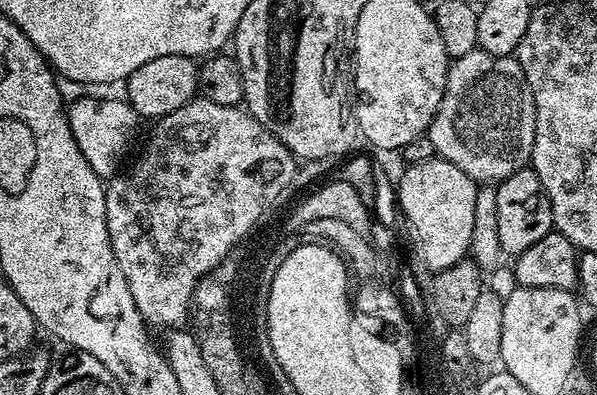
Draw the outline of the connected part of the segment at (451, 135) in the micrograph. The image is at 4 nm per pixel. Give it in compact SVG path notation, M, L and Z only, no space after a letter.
M479 48L455 59L449 65L444 95L440 107L436 109L436 117L432 120L430 130L434 135L437 155L462 168L462 172L472 175L472 181L477 184L503 180L514 172L525 169L532 161L536 135L536 105L530 92L530 84L526 84L522 64L514 56L495 58Z

